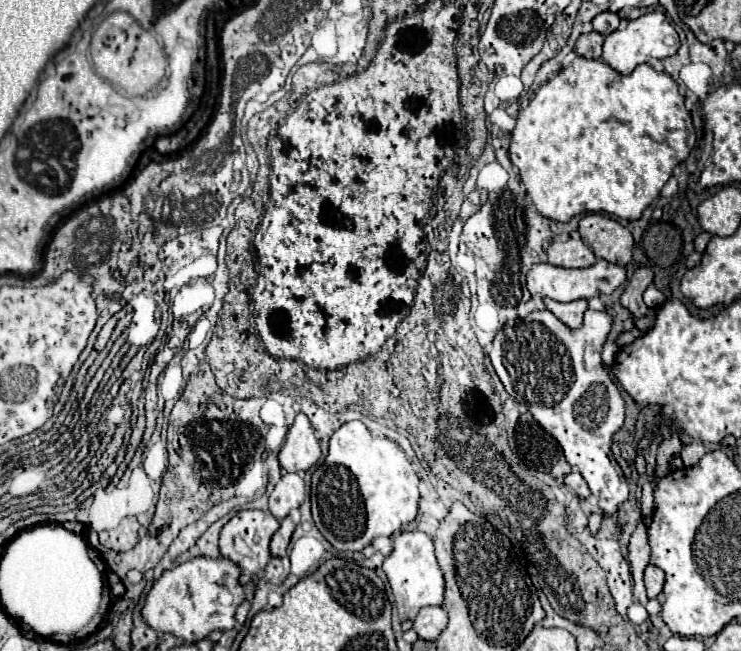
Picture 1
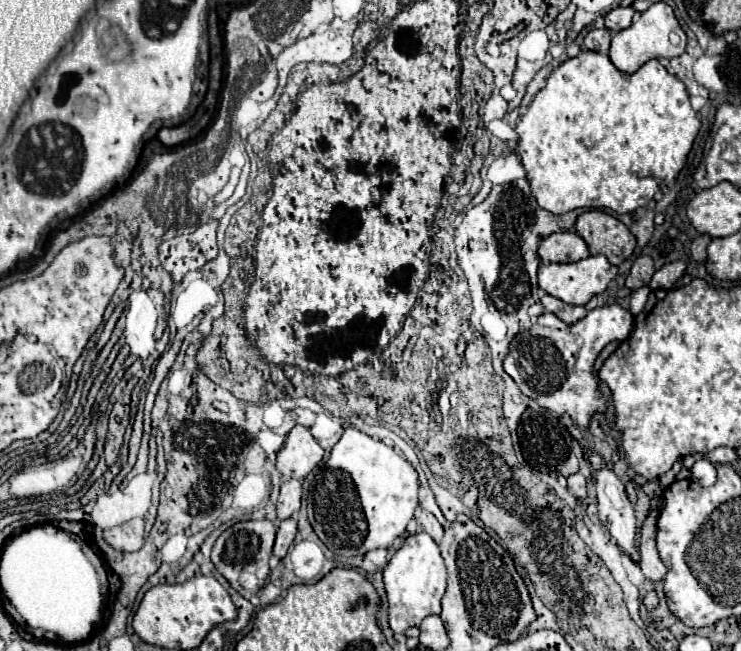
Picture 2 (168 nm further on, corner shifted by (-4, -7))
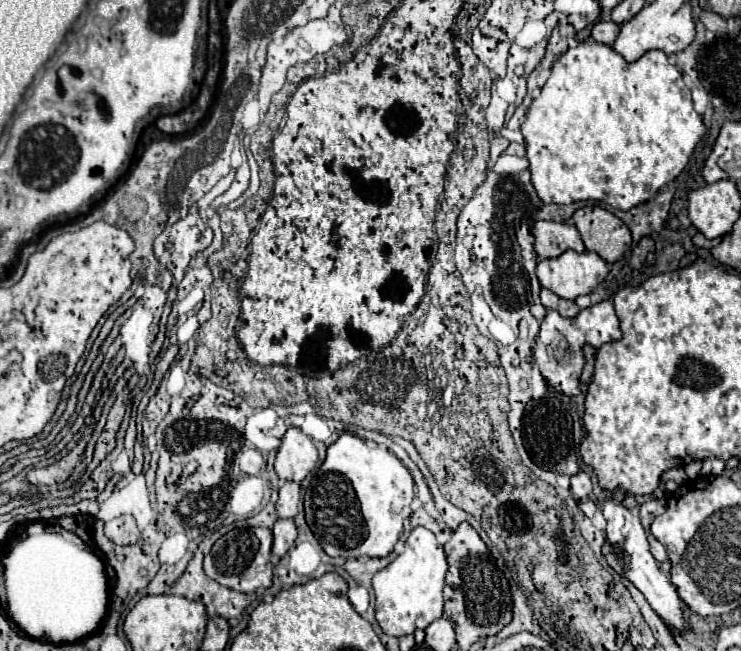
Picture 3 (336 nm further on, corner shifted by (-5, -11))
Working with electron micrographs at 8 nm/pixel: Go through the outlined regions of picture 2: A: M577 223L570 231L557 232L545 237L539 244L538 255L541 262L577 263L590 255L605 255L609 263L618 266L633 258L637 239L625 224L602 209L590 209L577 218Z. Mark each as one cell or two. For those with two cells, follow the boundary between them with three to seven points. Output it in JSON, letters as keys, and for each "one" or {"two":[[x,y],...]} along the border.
{"A":{"two":[[573,228],[586,245],[590,254]]}}

